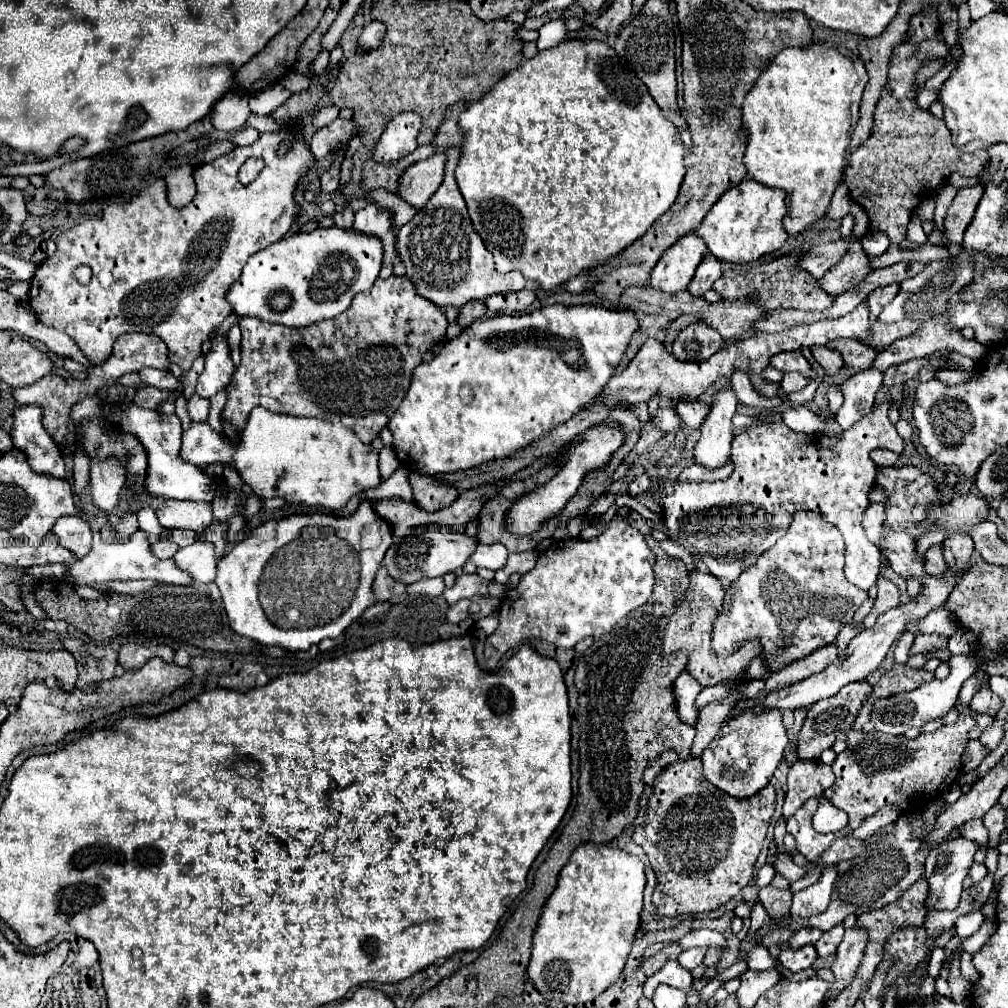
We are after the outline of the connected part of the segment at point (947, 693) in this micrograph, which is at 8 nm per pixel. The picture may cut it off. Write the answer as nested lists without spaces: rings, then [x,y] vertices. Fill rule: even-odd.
[[[960,654],[960,656],[952,656],[952,670],[948,674],[946,680],[932,680],[922,684],[920,688],[912,690],[912,692],[900,692],[888,698],[878,698],[874,702],[874,714],[872,714],[872,722],[880,732],[888,732],[888,734],[906,734],[910,728],[916,726],[924,726],[926,722],[944,716],[956,702],[956,696],[962,688],[962,684],[976,672],[978,664],[974,660],[972,654]]]

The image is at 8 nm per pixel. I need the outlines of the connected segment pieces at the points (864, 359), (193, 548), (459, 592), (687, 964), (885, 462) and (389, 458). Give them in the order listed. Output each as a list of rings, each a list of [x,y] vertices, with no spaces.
[[[838,338],[828,344],[838,350],[843,358],[844,366],[850,372],[863,372],[872,366],[878,351],[858,341]]]
[[[194,542],[186,548],[180,548],[172,560],[180,570],[188,572],[200,586],[214,582],[216,558],[214,546],[210,542]]]
[[[458,574],[456,584],[444,590],[444,598],[450,606],[462,598],[486,596],[486,594],[488,594],[488,582],[482,580],[478,574]]]
[[[690,948],[690,950],[684,950],[680,956],[678,956],[678,962],[682,968],[686,970],[692,970],[696,966],[702,964],[702,958],[706,954],[706,948]]]
[[[872,450],[870,452],[870,458],[878,466],[894,466],[894,462],[898,460],[898,454],[896,452],[890,452],[890,450]]]
[[[382,448],[380,450],[380,476],[384,480],[388,480],[388,476],[392,476],[392,472],[398,468],[398,458],[394,454],[392,448]]]

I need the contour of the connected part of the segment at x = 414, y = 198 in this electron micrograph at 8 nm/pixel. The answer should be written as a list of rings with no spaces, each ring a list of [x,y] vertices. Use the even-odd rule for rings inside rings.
[[[434,152],[430,158],[414,162],[400,176],[396,194],[410,206],[422,208],[444,180],[444,162],[446,156],[442,152]]]

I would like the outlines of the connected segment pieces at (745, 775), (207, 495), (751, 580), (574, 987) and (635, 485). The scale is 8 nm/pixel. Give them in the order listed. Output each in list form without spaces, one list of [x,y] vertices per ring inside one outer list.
[[[758,706],[746,708],[736,716],[732,716],[730,720],[726,720],[720,728],[720,734],[702,752],[700,760],[704,766],[704,778],[712,782],[718,790],[734,798],[752,796],[768,784],[774,770],[782,762],[788,744],[790,742],[786,736],[786,728],[782,726],[782,714],[778,708],[770,710],[758,710]]]
[[[130,402],[130,404],[122,404],[120,426],[124,426],[126,432],[136,434],[138,440],[146,448],[146,454],[148,454],[146,492],[150,496],[176,498],[176,500],[212,500],[214,498],[214,488],[216,488],[214,480],[210,480],[206,474],[202,474],[196,466],[188,466],[182,460],[178,460],[180,438],[182,438],[182,422],[176,414],[162,416],[154,410],[140,408],[134,402]]]
[[[799,511],[792,516],[789,529],[770,548],[766,550],[754,566],[744,570],[736,582],[730,584],[726,592],[726,604],[720,616],[714,622],[712,630],[712,650],[720,656],[732,654],[746,640],[756,636],[762,638],[762,656],[768,662],[772,672],[780,670],[788,662],[794,662],[816,648],[822,648],[836,640],[840,628],[852,622],[858,606],[868,598],[868,592],[850,584],[844,576],[844,542],[842,534],[832,524],[823,520],[820,514],[811,511]]]
[[[580,844],[572,852],[532,934],[528,978],[546,1000],[586,1004],[618,980],[640,924],[644,886],[644,864],[634,854],[612,844]]]
[[[642,474],[642,476],[638,476],[636,480],[632,480],[630,482],[630,496],[638,496],[638,494],[644,494],[644,492],[648,492],[650,490],[650,478],[646,476],[646,474]]]

